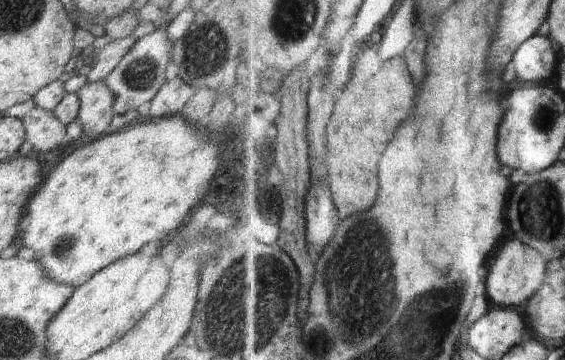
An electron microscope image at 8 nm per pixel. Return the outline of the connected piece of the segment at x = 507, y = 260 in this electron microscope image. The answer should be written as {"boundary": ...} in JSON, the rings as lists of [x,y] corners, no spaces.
{"boundary":[[[512,240],[500,252],[492,268],[492,274],[488,278],[488,294],[502,306],[522,306],[540,290],[544,280],[546,280],[546,260],[542,258],[542,254],[530,246],[524,246],[524,242],[520,240]]]}

